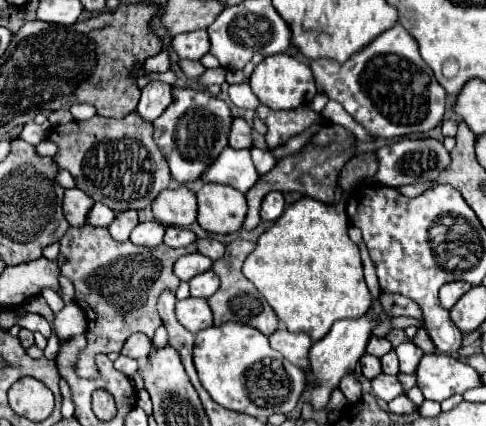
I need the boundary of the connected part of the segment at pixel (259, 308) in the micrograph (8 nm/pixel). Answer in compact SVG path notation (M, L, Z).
M237 238L237 240L233 240L233 242L227 244L225 256L221 260L215 260L213 262L213 272L219 276L221 286L219 286L219 290L207 302L209 302L211 310L213 310L213 316L215 316L215 324L217 326L233 320L233 322L241 322L241 324L253 326L259 332L263 332L265 336L269 336L269 334L273 334L277 330L279 320L277 320L273 308L267 304L267 300L259 294L259 290L241 272L241 266L243 266L245 258L249 256L249 252L253 252L253 248L255 248L253 242L241 240L241 238Z

